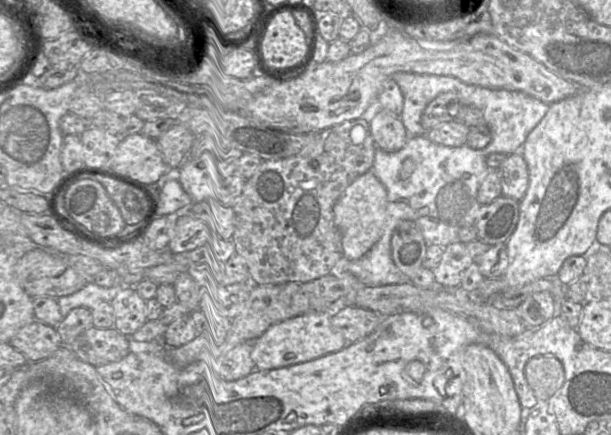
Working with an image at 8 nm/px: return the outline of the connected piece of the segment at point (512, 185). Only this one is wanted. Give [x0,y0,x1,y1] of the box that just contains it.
[500,152,529,201]

